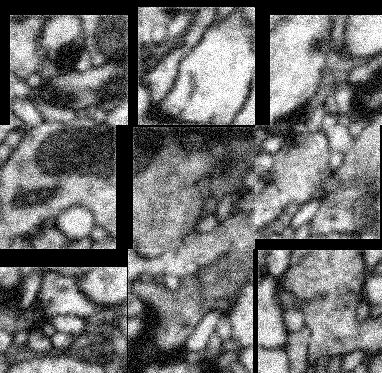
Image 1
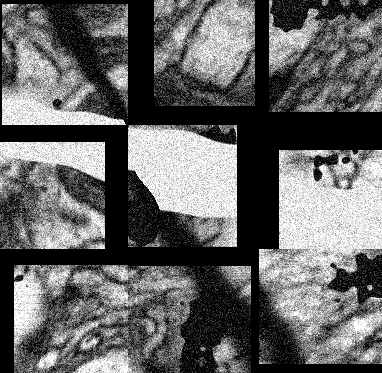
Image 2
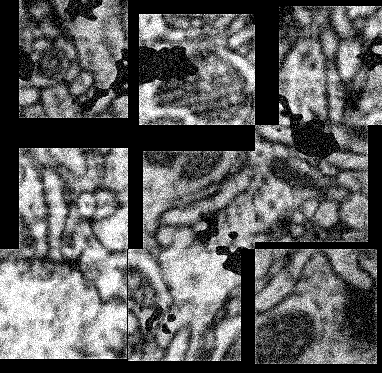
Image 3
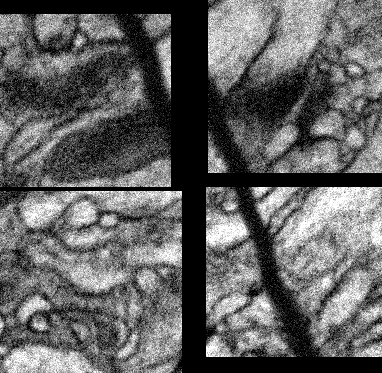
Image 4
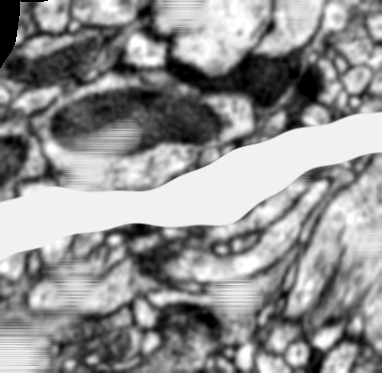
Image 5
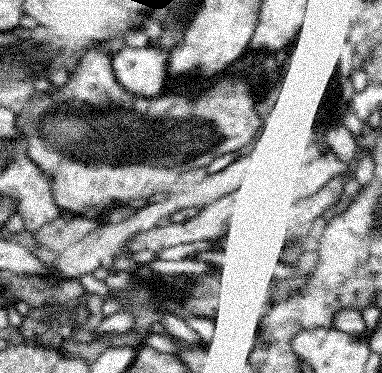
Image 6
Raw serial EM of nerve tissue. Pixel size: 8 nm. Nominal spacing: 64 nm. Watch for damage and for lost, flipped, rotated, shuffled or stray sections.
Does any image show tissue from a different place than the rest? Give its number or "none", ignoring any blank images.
3

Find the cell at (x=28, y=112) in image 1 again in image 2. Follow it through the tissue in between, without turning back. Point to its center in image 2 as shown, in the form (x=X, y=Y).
(x=45, y=40)

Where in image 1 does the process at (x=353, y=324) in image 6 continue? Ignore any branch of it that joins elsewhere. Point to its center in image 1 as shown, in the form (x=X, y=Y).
(x=294, y=318)

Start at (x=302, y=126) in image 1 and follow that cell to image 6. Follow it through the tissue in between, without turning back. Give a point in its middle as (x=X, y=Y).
(x=341, y=142)

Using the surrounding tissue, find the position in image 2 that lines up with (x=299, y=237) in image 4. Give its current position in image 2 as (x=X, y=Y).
(x=272, y=281)

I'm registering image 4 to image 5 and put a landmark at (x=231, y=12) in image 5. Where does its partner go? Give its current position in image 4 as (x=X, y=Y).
(x=237, y=18)

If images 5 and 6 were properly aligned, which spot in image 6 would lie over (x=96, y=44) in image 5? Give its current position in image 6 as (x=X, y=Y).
(x=61, y=48)

